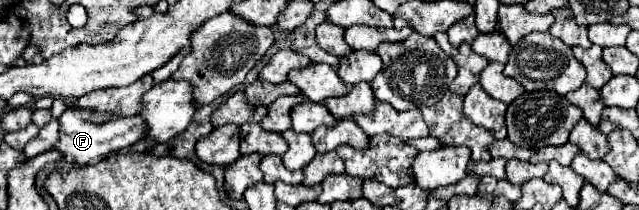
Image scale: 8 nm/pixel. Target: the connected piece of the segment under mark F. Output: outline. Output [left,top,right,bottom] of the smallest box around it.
[54,109,148,163]

